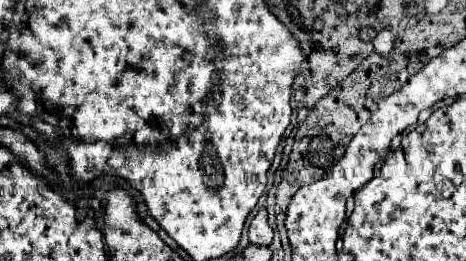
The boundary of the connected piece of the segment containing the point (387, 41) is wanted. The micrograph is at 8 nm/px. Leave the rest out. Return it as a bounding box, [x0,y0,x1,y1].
[375,30,393,58]

